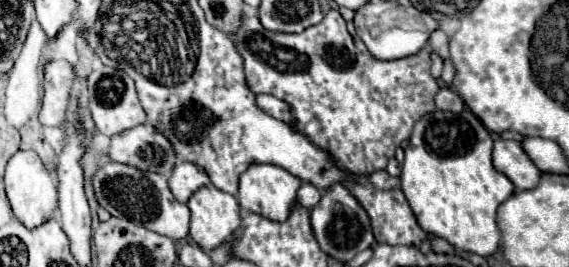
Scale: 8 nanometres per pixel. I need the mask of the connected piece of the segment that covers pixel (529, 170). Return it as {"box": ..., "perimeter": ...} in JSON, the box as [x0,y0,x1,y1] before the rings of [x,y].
{"box":[493,139,541,191],"perimeter":[[[495,139],[493,145],[493,167],[503,173],[517,191],[525,191],[529,187],[537,187],[541,171],[535,163],[525,155],[519,141],[503,141]]]}

